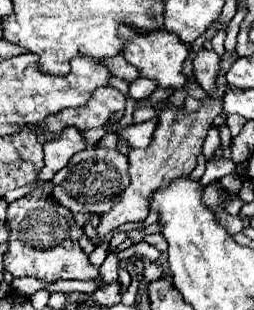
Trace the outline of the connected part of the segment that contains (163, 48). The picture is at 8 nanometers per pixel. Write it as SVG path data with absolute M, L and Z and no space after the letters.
M119 26L119 36L123 38L125 60L141 72L141 78L155 78L161 88L183 88L187 78L181 74L181 66L189 56L189 48L179 40L177 34L171 34L165 28L139 34L137 30L131 30L131 26Z

